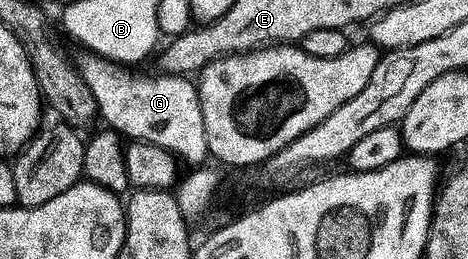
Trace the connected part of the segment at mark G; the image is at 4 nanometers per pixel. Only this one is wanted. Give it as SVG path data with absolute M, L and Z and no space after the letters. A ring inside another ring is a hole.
M94 54L84 55L84 60L77 64L77 69L84 83L87 84L89 90L93 92L93 98L96 99L96 106L98 108L98 115L103 118L104 122L107 124L106 127L110 131L118 132L120 136L126 138L131 142L138 142L140 144L152 144L153 146L161 146L165 150L169 150L173 153L176 158L180 161L195 164L191 166L203 166L208 163L209 153L207 150L207 131L205 130L205 114L201 110L201 98L199 97L199 90L194 79L188 78L186 76L168 76L166 74L158 74L159 76L134 76L134 71L128 70L124 65L117 64L113 60L106 60L103 56L97 56Z

